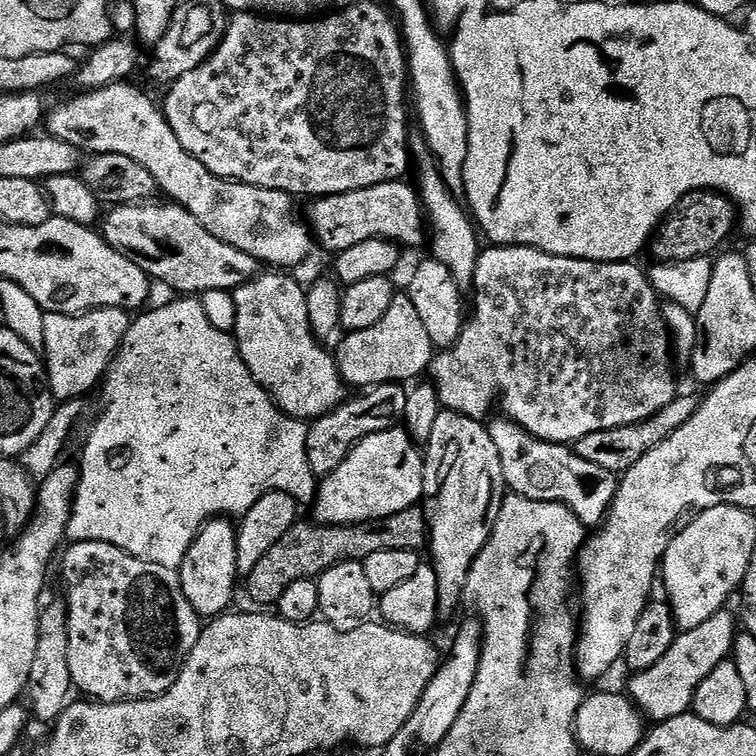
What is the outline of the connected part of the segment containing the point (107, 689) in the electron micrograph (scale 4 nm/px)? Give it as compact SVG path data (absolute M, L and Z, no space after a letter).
M77 540L69 543L63 549L62 560L63 556L65 592L62 593L62 596L68 606L68 657L70 658L70 678L73 685L79 691L81 688L88 695L85 697L102 704L146 700L149 696L160 696L166 690L170 690L170 686L174 686L178 674L184 668L184 663L190 658L202 631L202 617L196 613L194 606L190 606L190 602L186 602L186 594L182 594L179 571L175 568L158 566L154 562L139 560L128 552L110 550L106 542L94 542L93 540Z

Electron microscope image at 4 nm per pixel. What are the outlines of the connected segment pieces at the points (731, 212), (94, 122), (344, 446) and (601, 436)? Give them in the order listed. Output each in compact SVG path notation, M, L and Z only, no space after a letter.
M701 190L681 200L680 203L661 220L660 227L656 229L650 241L650 252L653 252L653 254L657 256L655 258L657 261L665 264L686 262L687 259L711 257L725 247L725 245L723 246L724 239L726 239L735 228L738 228L738 209L736 205L733 204L723 192Z
M132 82L107 84L105 88L93 88L80 95L84 96L76 97L53 116L51 113L47 117L46 128L48 124L47 131L51 135L70 142L70 146L80 149L84 154L122 154L126 158L134 158L134 162L146 166L146 170L154 174L157 189L161 193L165 192L169 201L180 204L187 212L194 214L194 218L198 218L198 222L207 232L214 234L214 238L250 254L261 265L277 264L280 267L277 269L292 270L288 268L298 267L311 254L314 237L309 225L301 217L301 221L296 217L293 197L287 192L241 184L239 180L222 180L206 170L206 166L202 166L202 162L198 162L198 158L194 158L194 154L190 154L182 142L178 142L178 134L174 134L168 124L161 105L157 101L155 104L142 89L135 88Z
M399 383L375 385L365 396L368 397L364 400L364 412L360 412L358 405L345 402L334 411L311 421L306 438L306 454L310 458L310 470L314 470L316 477L323 478L338 470L352 447L362 438L397 427L403 421L408 394Z
M677 395L676 400L670 402L670 406L666 406L666 410L658 410L658 414L654 414L649 420L643 420L641 424L631 424L614 430L598 430L598 434L586 434L586 438L576 441L574 451L578 458L594 462L594 466L602 466L602 470L610 470L617 474L629 472L651 448L666 442L670 434L674 434L674 430L690 422L697 407L697 397Z

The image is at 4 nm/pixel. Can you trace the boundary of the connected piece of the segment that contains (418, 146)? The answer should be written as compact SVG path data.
M417 134L411 137L410 156L414 161L414 168L420 171L418 191L420 203L424 205L427 223L430 225L431 255L438 262L442 262L442 266L446 266L450 274L454 274L454 282L457 286L462 290L471 289L472 279L476 277L476 267L482 251L477 225L469 209L462 203L461 197L444 180L440 165L423 135Z

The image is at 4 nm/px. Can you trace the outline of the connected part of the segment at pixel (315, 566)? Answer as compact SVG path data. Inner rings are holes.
M423 507L407 508L381 520L365 524L321 524L297 522L292 529L258 561L258 566L246 577L248 596L256 604L279 605L282 594L290 582L318 578L326 569L344 560L363 562L370 554L381 550L414 550L420 552L428 544L428 520ZM423 546L423 547L422 547Z

